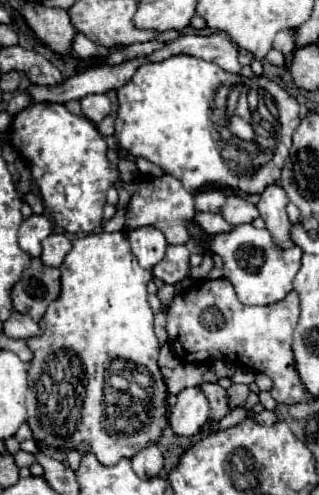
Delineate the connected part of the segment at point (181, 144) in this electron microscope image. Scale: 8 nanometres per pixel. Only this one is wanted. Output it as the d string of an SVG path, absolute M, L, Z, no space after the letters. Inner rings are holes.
M171 55L159 63L141 65L129 83L117 89L119 95L119 113L115 119L115 135L119 145L135 157L145 157L147 161L159 165L165 173L175 175L183 183L183 187L191 193L197 193L203 187L225 187L237 189L245 193L261 193L267 185L275 183L281 177L285 155L291 149L291 137L299 125L299 103L273 79L269 77L253 77L245 79L241 75L233 75L223 71L219 65L203 61L193 55ZM223 83L245 83L257 85L269 91L279 109L279 141L275 145L273 157L269 163L259 167L251 177L237 175L221 157L219 147L211 139L211 121L209 111L213 107L213 95ZM201 173L201 177L199 177Z

